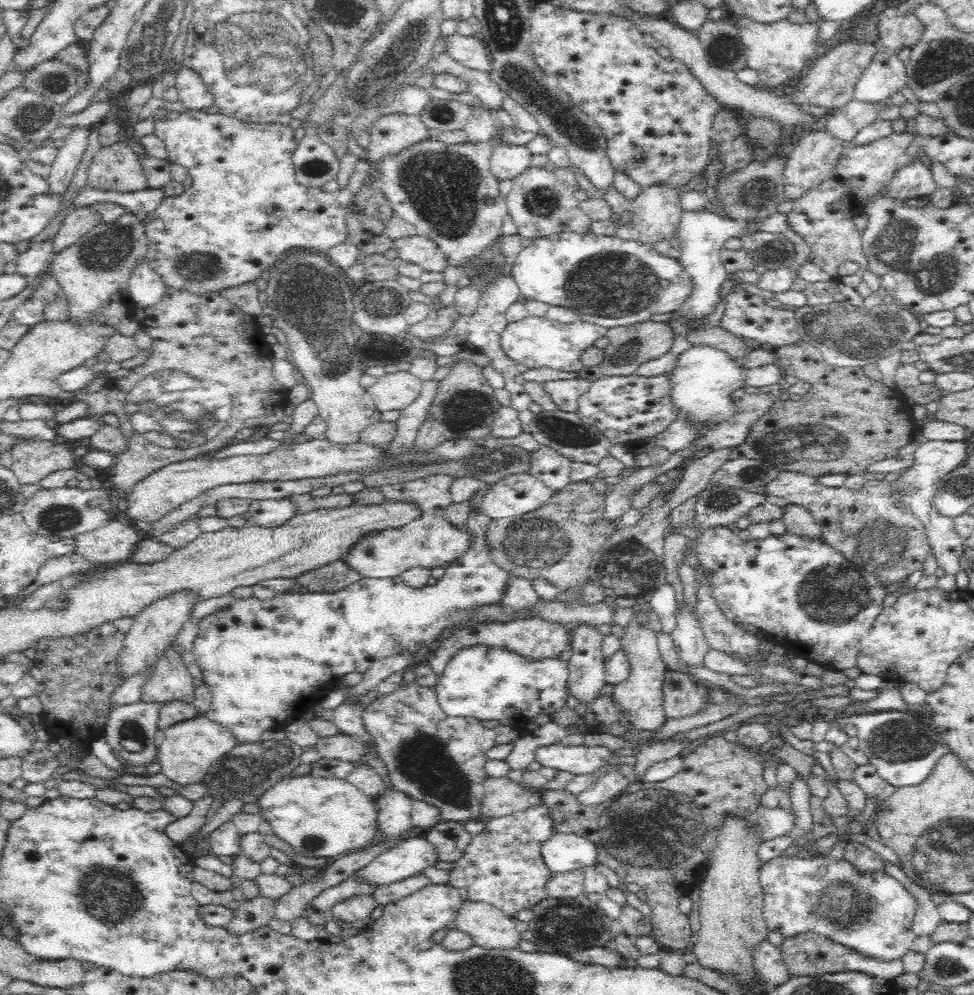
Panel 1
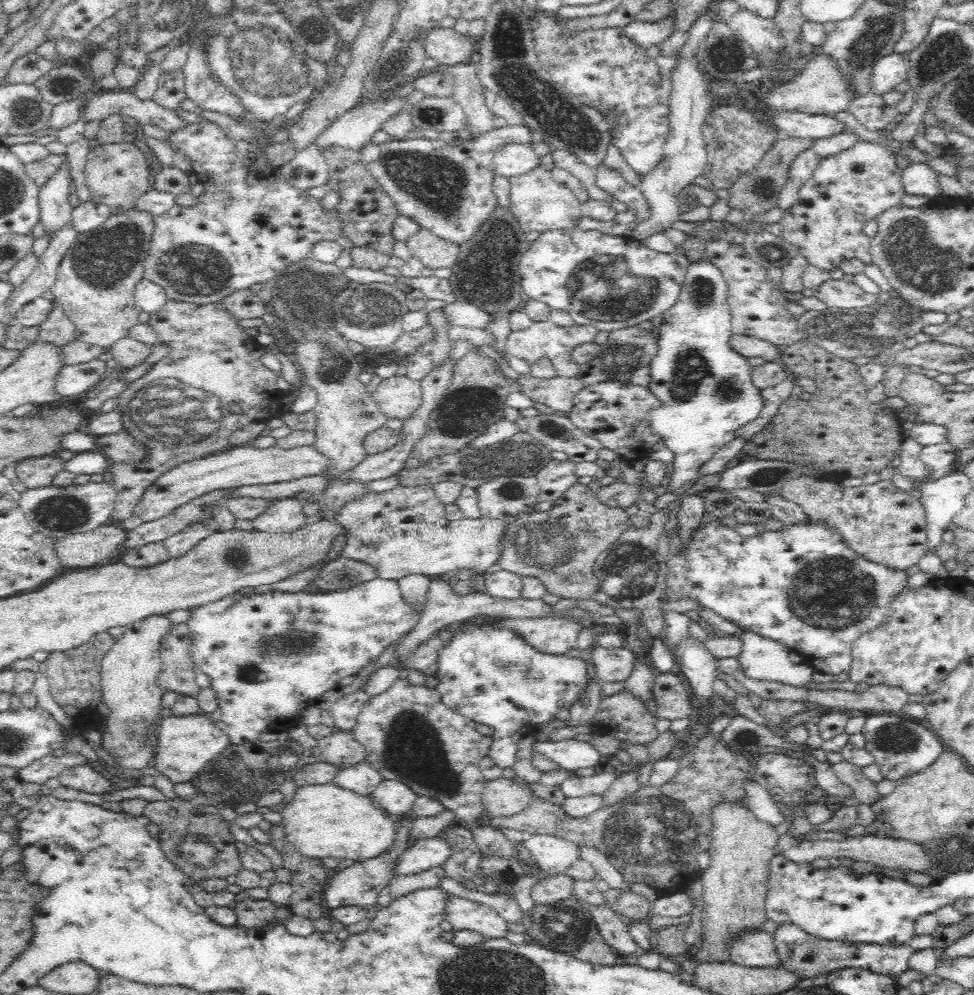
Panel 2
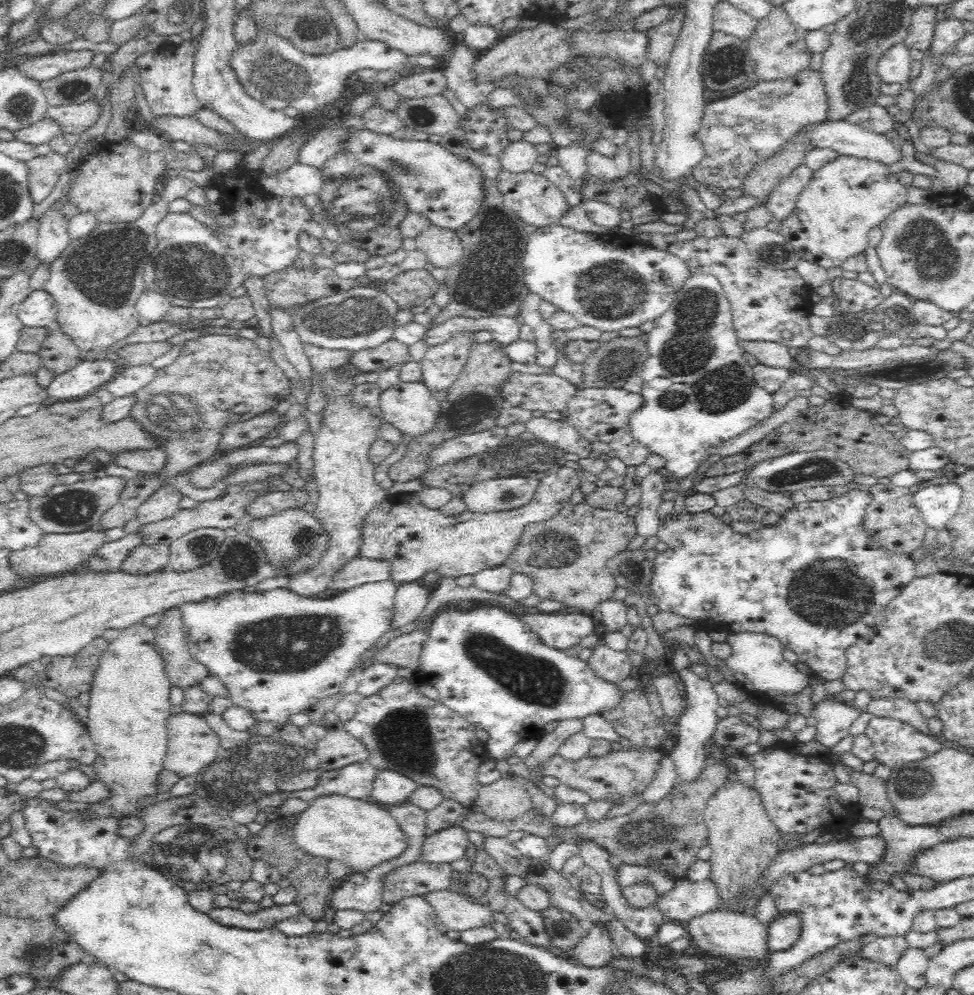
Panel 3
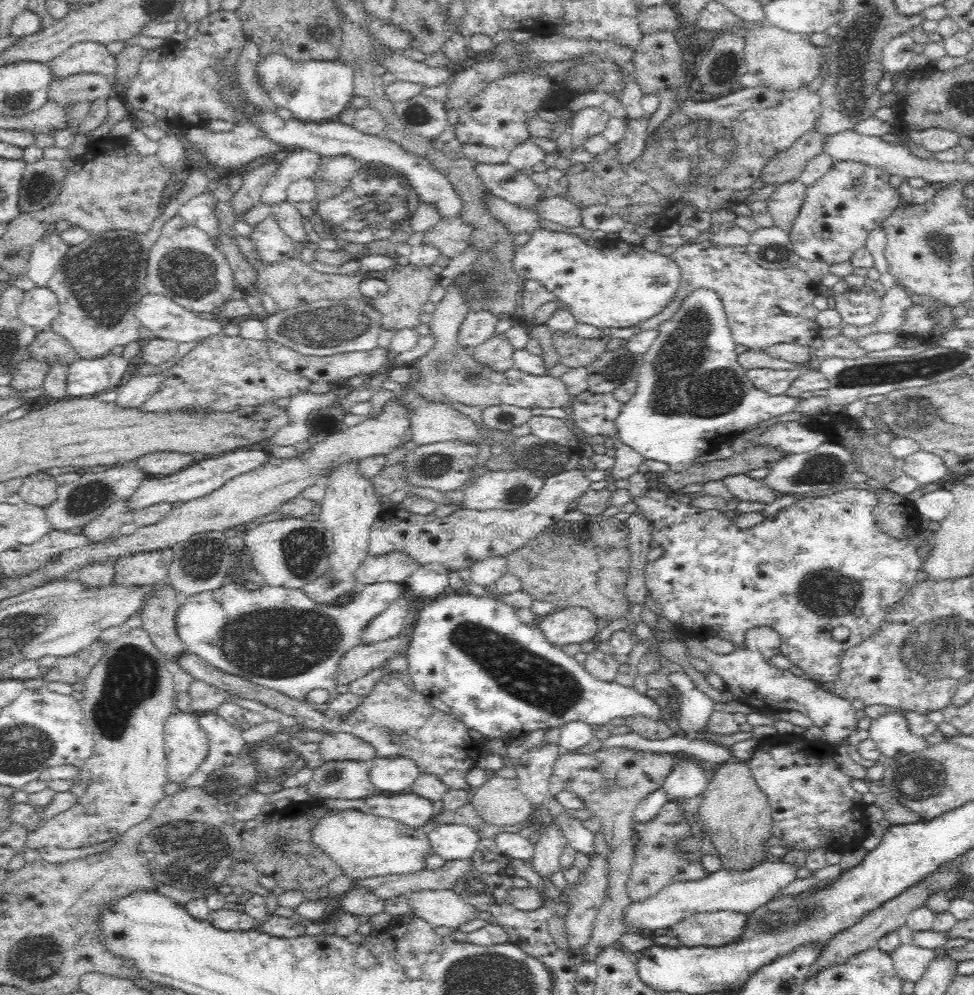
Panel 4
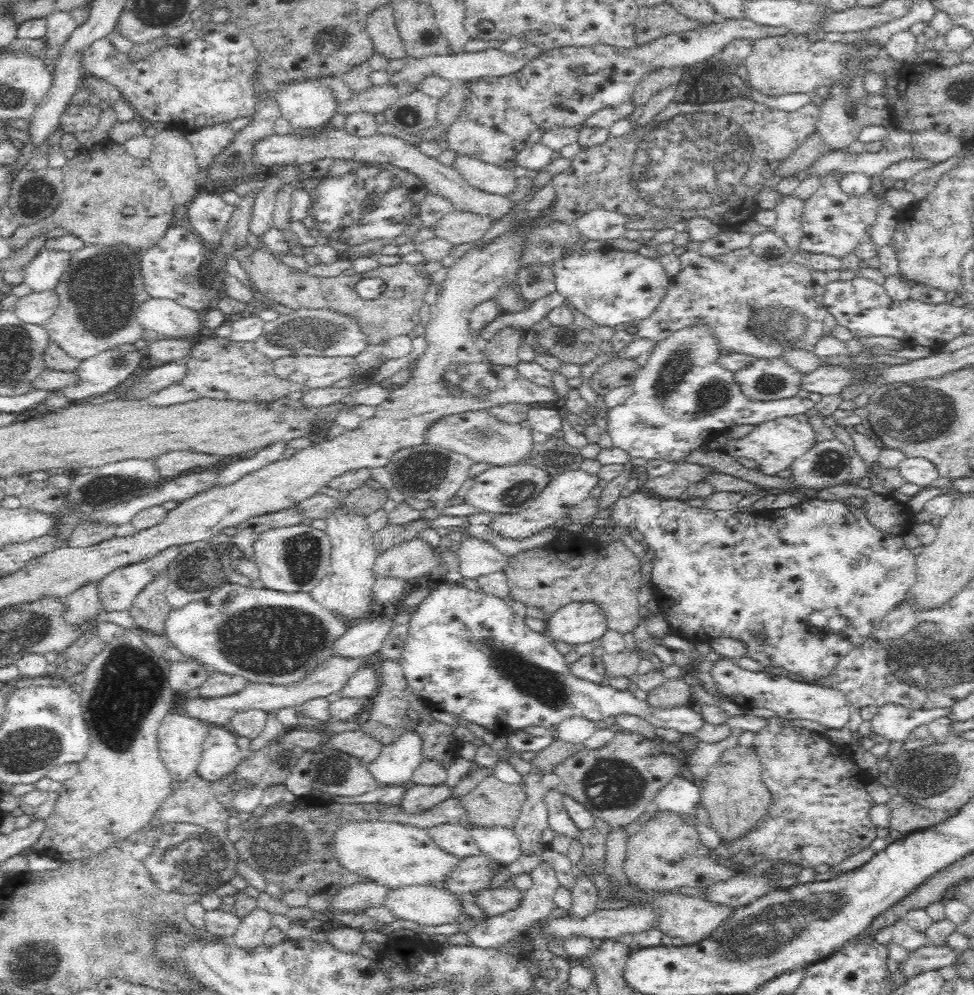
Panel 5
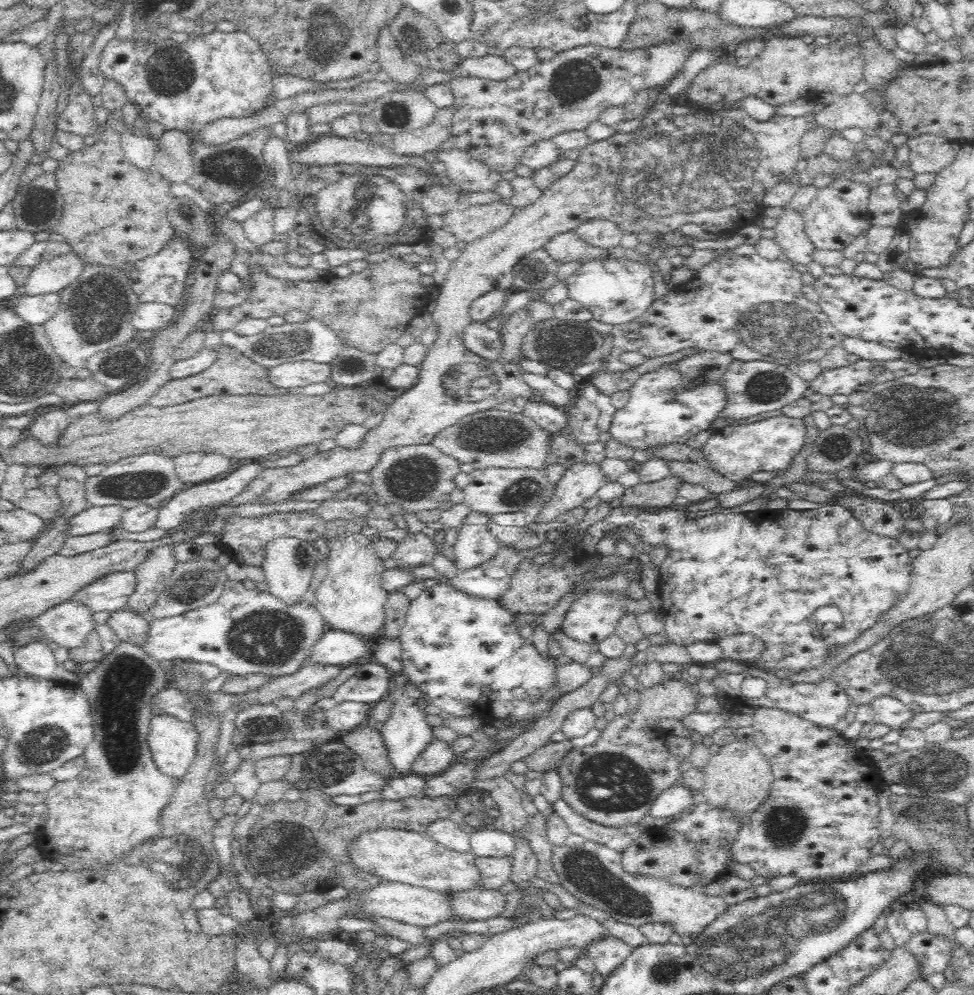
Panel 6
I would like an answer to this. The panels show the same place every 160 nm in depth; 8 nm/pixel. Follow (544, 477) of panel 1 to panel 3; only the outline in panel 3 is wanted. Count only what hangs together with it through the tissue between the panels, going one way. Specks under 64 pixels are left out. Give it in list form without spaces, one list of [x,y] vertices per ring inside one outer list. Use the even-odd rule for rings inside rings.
[[[557,467],[556,474],[550,474],[539,480],[534,499],[521,508],[511,510],[491,511],[478,513],[467,511],[456,517],[448,517],[439,510],[430,510],[420,503],[417,495],[388,496],[380,506],[372,510],[364,518],[362,530],[362,542],[358,556],[374,559],[387,560],[392,565],[391,579],[397,584],[412,583],[424,576],[426,572],[437,572],[442,576],[454,578],[462,574],[476,574],[492,566],[500,566],[515,551],[520,539],[523,538],[523,530],[530,524],[540,524],[552,520],[560,510],[564,510],[571,501],[571,496],[580,489],[584,479],[578,476],[578,472],[572,468]]]

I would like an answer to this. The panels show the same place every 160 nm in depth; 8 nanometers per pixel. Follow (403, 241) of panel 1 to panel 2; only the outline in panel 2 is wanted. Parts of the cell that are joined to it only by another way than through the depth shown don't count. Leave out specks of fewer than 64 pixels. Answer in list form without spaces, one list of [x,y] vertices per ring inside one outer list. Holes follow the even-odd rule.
[[[420,229],[416,234],[407,238],[407,247],[412,257],[418,258],[424,267],[451,268],[457,264],[460,247],[438,238],[428,229]]]

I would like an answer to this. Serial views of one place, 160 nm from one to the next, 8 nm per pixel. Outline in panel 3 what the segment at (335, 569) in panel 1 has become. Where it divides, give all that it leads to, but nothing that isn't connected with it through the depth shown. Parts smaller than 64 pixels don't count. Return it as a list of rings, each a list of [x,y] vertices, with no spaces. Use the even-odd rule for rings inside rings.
[[[358,556],[333,576],[332,588],[346,591],[373,582],[385,581],[391,578],[391,570],[392,565],[387,560]]]

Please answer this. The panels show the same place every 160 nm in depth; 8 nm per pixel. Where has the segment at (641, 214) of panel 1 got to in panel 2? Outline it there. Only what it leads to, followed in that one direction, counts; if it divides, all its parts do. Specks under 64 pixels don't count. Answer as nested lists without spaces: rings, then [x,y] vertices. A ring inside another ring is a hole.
[[[708,10],[701,15],[696,21],[692,22],[692,27],[687,31],[688,39],[684,46],[678,50],[679,56],[676,57],[674,66],[668,74],[670,76],[669,108],[668,108],[668,132],[666,132],[666,142],[662,148],[662,158],[660,162],[643,175],[639,189],[644,193],[651,208],[651,215],[647,221],[637,224],[630,238],[636,241],[644,241],[648,236],[655,232],[664,232],[671,228],[671,225],[678,220],[680,212],[680,202],[678,194],[688,184],[692,183],[696,176],[702,175],[704,168],[707,166],[707,144],[703,139],[703,126],[706,124],[708,116],[714,105],[707,93],[708,79],[704,77],[697,57],[698,52],[706,44],[706,38],[712,30],[717,17],[710,14],[714,10]]]

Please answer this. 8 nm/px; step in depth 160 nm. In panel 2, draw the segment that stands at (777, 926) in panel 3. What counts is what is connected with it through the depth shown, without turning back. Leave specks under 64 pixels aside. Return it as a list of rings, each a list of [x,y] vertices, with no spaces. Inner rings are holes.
[[[784,922],[779,925],[773,934],[773,944],[782,966],[801,979],[814,978],[829,974],[834,970],[853,967],[896,978],[897,975],[909,969],[910,956],[915,952],[907,943],[888,947],[885,945],[818,940],[810,937],[792,922]]]

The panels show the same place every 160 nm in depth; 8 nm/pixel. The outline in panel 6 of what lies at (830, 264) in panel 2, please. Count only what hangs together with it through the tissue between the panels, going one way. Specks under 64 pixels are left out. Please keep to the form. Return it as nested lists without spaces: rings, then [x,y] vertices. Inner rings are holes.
[[[837,179],[817,189],[816,198],[801,214],[805,233],[818,250],[842,250],[850,246],[859,234],[867,234],[871,227],[867,206],[871,189],[861,183]]]

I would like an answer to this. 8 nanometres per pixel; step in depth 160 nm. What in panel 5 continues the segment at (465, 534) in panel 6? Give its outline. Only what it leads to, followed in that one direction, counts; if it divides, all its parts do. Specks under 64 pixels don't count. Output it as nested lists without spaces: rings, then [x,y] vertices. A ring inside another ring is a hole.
[[[474,536],[459,542],[459,571],[464,578],[478,578],[482,574],[490,574],[503,570],[509,557],[506,557],[484,539]]]

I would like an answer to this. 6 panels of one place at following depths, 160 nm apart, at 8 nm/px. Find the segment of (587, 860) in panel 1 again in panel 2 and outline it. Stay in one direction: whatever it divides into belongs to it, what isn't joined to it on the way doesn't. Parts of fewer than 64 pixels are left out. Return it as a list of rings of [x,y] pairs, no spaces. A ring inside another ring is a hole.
[[[551,834],[525,836],[523,843],[535,863],[543,870],[539,874],[541,879],[564,872],[579,858],[576,843]]]

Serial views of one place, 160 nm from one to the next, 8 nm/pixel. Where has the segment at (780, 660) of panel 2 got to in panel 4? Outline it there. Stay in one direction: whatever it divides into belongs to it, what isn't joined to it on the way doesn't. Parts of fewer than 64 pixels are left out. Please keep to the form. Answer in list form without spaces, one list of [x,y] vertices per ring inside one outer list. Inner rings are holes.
[[[758,626],[751,628],[745,634],[745,647],[736,647],[734,652],[730,654],[716,654],[712,652],[698,639],[692,639],[688,636],[683,636],[681,641],[687,646],[689,657],[702,658],[710,665],[710,672],[719,676],[724,682],[725,690],[732,692],[733,696],[742,704],[746,704],[754,710],[769,710],[771,712],[785,711],[785,710],[798,710],[808,716],[812,720],[813,725],[821,728],[824,732],[822,741],[828,745],[837,746],[837,743],[842,741],[845,737],[852,735],[856,732],[856,712],[857,710],[852,707],[849,700],[838,696],[835,692],[827,691],[822,688],[818,683],[812,680],[807,680],[804,676],[798,677],[788,671],[788,669],[778,669],[768,663],[768,658],[776,656],[780,653],[780,635],[776,630],[769,626]]]

